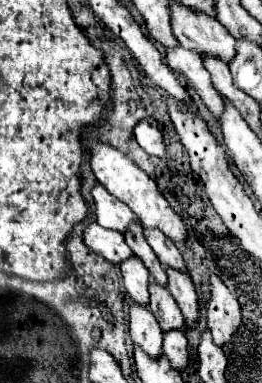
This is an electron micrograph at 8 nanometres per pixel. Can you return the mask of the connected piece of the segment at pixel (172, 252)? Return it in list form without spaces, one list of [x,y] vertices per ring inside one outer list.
[[[144,228],[144,236],[146,236],[148,244],[152,246],[152,250],[156,252],[156,256],[158,256],[158,260],[160,260],[162,264],[186,272],[182,254],[180,254],[180,250],[174,246],[174,242],[172,242],[168,236],[164,236],[164,234],[158,232],[158,230],[150,230],[150,228]]]

